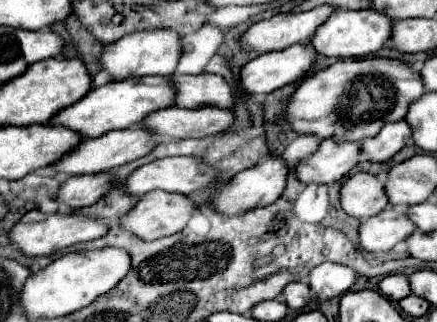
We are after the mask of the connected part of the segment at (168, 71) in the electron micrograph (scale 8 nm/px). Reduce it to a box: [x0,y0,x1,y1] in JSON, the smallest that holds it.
[101,29,181,79]

